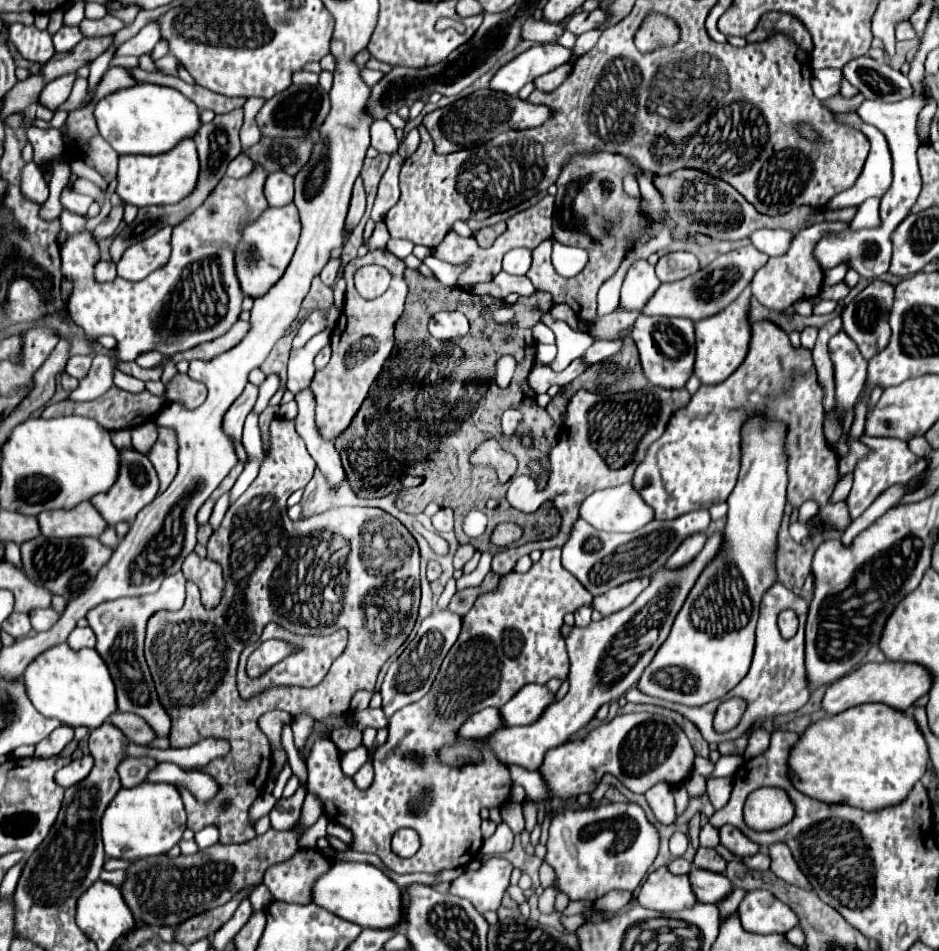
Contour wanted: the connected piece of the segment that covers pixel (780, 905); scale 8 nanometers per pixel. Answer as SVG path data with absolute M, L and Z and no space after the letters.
M748 891L738 913L742 927L750 933L788 933L798 925L796 913L768 891Z

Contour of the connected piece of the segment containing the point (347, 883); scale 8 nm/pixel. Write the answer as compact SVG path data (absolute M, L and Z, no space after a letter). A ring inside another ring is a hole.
M332 861L328 873L324 873L312 889L314 903L332 911L334 915L360 925L362 929L396 929L406 923L406 913L402 907L402 889L390 881L380 869L368 863L354 861Z

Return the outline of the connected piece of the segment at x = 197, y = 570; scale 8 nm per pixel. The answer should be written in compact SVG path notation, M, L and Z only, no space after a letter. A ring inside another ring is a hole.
M190 553L182 565L182 573L186 579L194 581L200 587L202 605L212 609L220 603L224 591L222 567L210 559L198 559L196 553Z

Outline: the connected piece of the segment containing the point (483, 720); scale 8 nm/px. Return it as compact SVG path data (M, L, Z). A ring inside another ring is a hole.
M482 709L480 713L474 713L464 721L464 727L458 729L458 735L462 737L486 737L494 733L498 727L502 727L498 709Z

